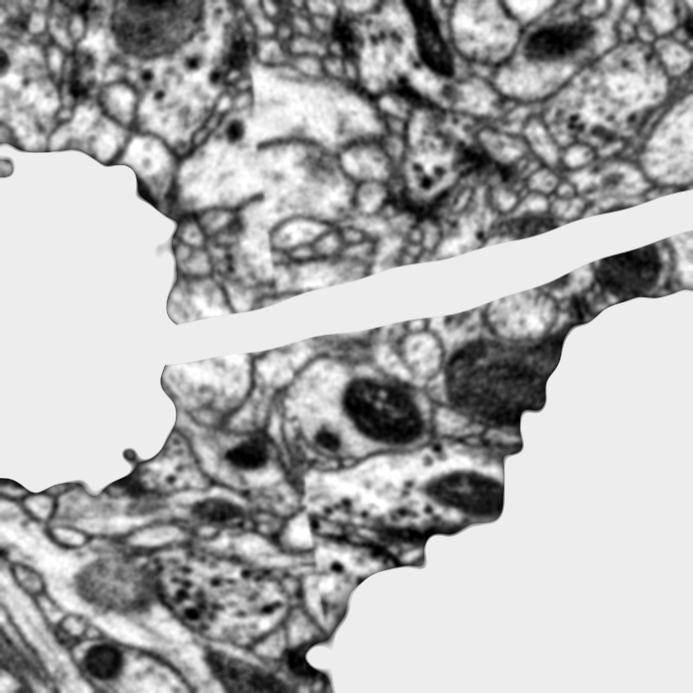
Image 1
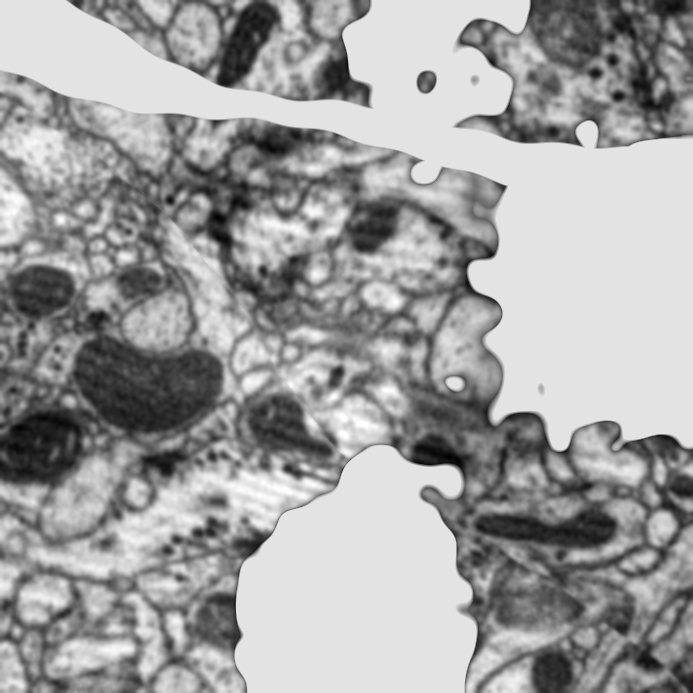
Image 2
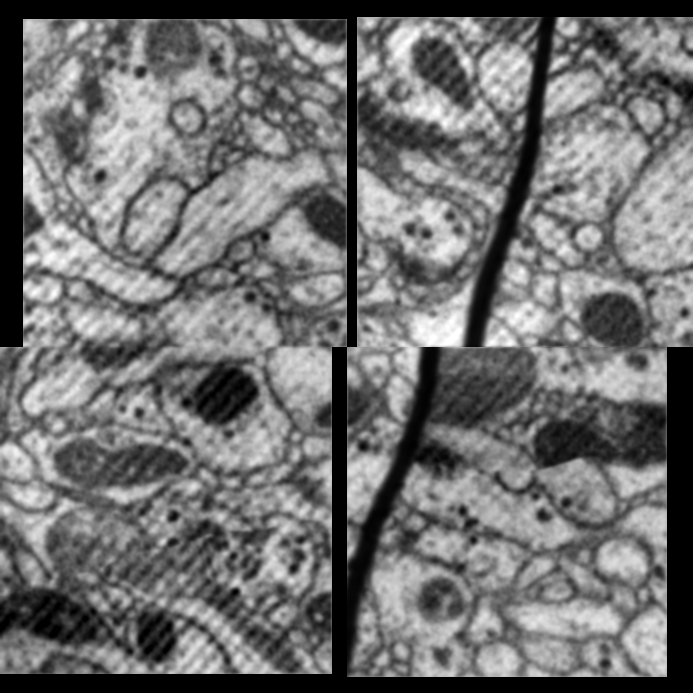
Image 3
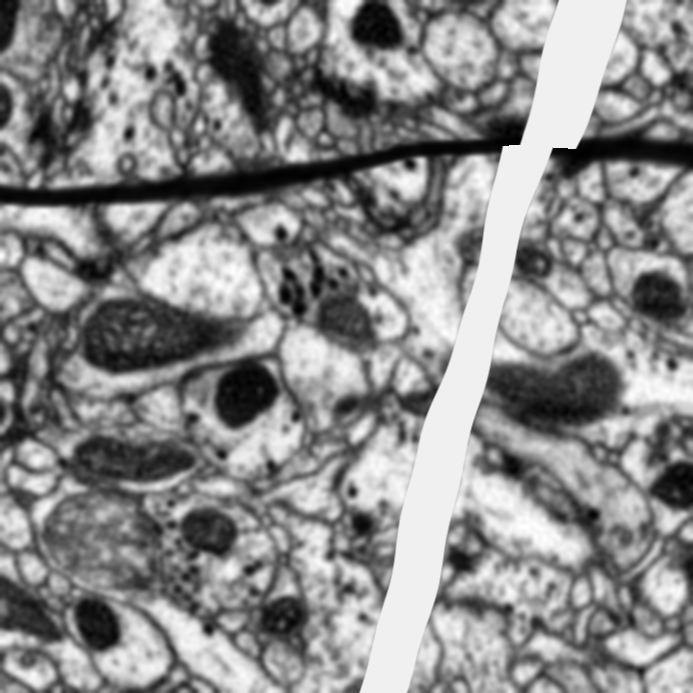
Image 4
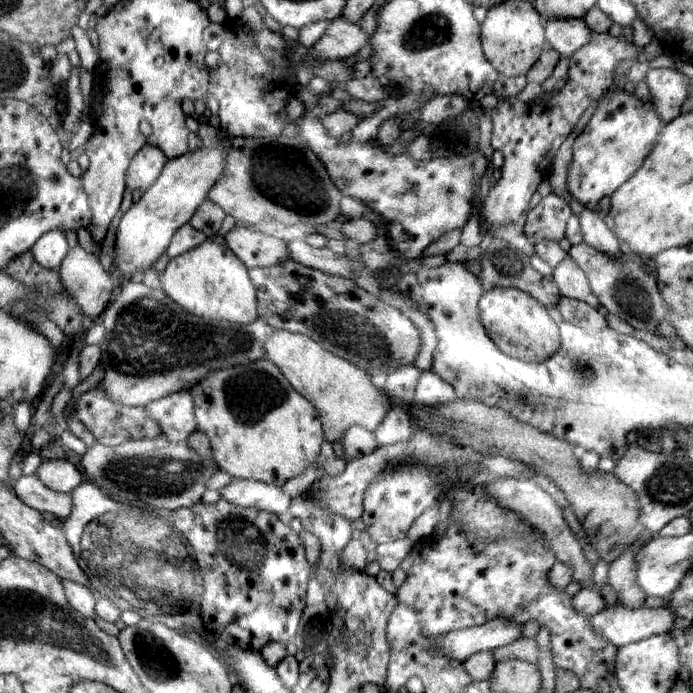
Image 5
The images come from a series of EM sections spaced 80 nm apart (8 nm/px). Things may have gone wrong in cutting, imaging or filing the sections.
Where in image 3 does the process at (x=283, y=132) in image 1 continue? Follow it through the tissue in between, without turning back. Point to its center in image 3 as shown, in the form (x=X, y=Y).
(x=245, y=198)

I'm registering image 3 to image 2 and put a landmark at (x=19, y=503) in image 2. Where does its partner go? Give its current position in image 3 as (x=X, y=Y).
(x=637, y=491)

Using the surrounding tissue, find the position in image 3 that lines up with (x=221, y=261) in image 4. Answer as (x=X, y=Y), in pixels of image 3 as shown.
(x=248, y=315)

